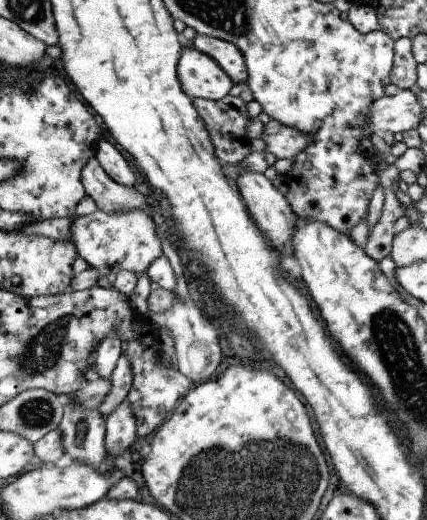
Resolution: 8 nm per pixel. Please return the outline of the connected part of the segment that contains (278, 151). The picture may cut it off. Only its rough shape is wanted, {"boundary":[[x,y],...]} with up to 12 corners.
{"boundary":[[276,119],[260,139],[277,159],[292,159],[312,144],[312,135]]}

